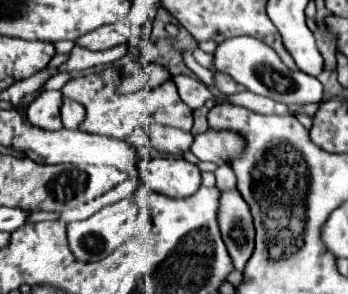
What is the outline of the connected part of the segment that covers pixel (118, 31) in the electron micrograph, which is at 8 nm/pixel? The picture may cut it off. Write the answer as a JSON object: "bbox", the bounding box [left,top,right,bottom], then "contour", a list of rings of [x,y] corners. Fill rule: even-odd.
{"bbox":[75,22,129,52],"contour":[[[115,22],[109,26],[101,26],[97,30],[91,30],[89,34],[77,38],[75,44],[97,52],[97,50],[107,50],[117,44],[123,44],[127,42],[127,38],[129,38],[129,26],[125,22]]]}

